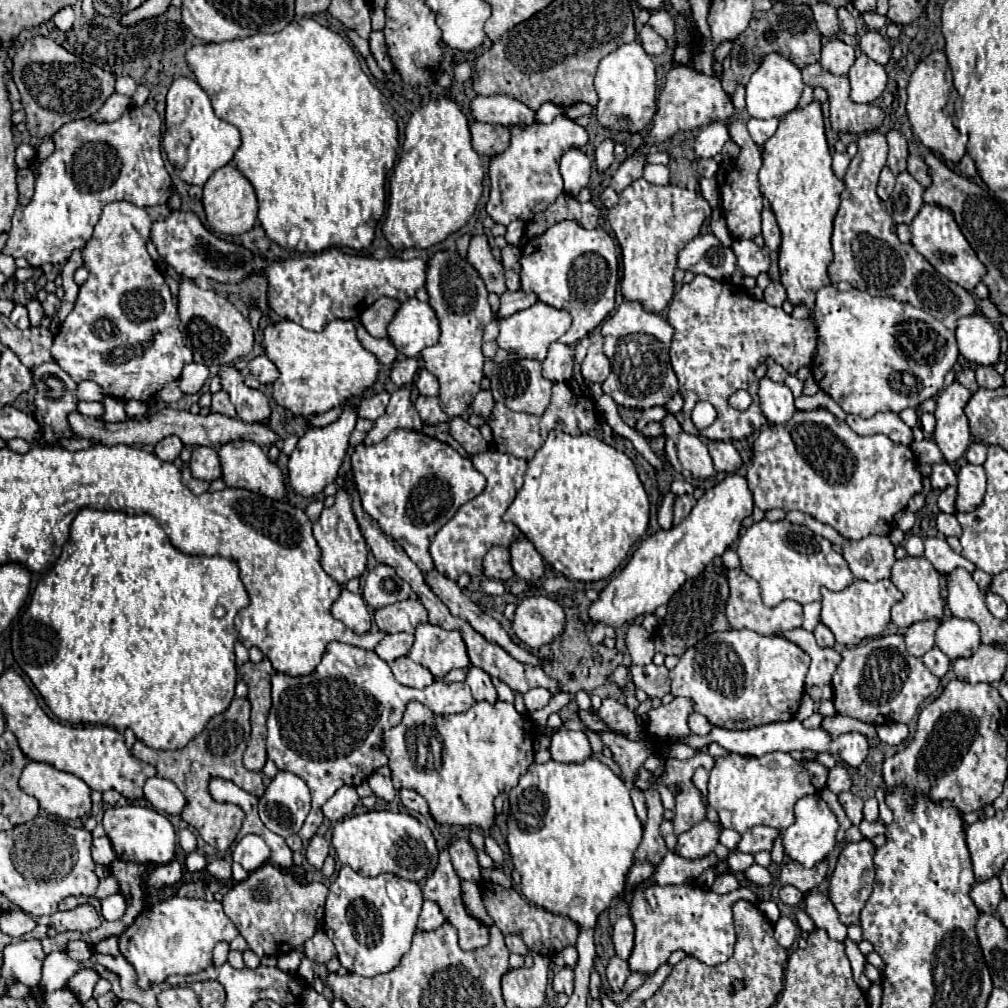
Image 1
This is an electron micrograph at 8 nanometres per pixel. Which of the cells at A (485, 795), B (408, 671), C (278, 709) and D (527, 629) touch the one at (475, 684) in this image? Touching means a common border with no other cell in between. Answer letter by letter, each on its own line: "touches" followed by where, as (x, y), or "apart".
A: touches (487, 700)
B: apart
C: touches (470, 690)
D: apart

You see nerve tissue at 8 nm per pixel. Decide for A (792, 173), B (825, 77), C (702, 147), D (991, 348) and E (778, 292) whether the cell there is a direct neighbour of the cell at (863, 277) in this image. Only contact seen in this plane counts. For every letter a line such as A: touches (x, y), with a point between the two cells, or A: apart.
A: touches (832, 231)
B: touches (868, 131)
C: apart
D: touches (962, 317)
E: apart

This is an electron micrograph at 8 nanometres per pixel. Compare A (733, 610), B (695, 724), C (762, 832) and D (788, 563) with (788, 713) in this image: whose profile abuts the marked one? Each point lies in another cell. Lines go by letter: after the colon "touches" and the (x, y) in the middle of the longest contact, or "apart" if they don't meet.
A: touches (753, 630)
B: touches (705, 717)
C: apart
D: apart

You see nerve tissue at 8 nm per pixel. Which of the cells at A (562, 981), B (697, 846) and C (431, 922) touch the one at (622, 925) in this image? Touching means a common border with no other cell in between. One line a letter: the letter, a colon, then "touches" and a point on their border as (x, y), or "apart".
A: apart
B: apart
C: apart

